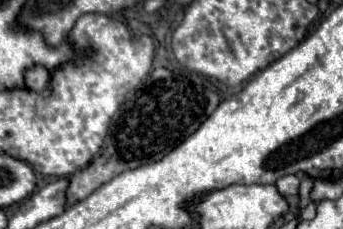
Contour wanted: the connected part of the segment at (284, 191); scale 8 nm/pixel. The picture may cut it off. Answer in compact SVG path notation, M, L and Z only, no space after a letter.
M285 175L277 181L277 189L283 197L295 197L299 195L299 177L295 175Z

